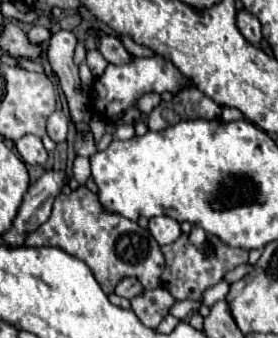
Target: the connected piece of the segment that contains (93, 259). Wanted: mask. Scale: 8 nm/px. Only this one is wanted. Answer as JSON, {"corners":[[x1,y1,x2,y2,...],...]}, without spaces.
{"corners":[[80,186,68,196,58,194,50,218,26,238,26,246,54,246,76,256,92,270,96,282,106,294,112,294,116,284,126,276,138,278,146,290,158,288,164,270,164,256,152,234,136,222,104,210,98,196,86,186]]}

